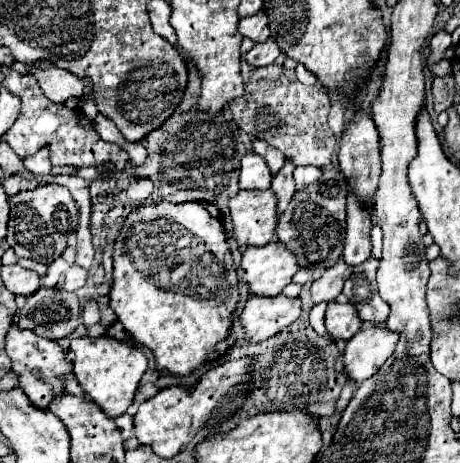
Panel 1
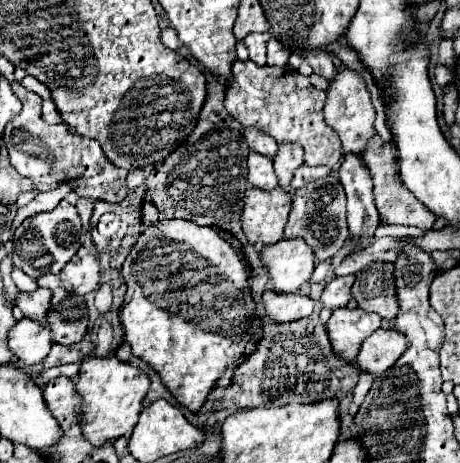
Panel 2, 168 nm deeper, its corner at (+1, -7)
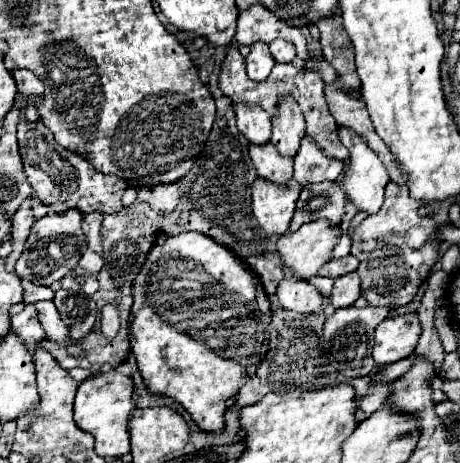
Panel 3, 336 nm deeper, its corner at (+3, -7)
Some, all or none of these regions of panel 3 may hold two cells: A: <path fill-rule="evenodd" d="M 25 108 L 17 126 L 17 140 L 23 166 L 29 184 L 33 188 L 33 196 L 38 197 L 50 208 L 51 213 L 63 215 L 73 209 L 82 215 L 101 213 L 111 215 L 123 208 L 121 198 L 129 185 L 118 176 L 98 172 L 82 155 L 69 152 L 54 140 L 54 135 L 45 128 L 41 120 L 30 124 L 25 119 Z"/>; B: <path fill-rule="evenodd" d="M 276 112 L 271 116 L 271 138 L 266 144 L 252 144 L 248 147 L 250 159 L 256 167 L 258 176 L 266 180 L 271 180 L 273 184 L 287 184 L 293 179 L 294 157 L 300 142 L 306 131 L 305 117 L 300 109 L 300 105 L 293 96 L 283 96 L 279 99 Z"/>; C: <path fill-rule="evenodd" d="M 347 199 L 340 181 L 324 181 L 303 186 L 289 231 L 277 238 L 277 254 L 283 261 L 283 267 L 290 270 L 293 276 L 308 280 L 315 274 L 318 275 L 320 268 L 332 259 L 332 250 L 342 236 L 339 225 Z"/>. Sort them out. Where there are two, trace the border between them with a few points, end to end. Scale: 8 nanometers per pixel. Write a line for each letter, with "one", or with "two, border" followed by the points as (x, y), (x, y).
A: one
B: two, border (269, 143), (283, 155), (290, 155), (293, 158)
C: two, border (338, 225), (333, 224), (328, 219), (318, 218), (303, 223), (294, 231), (289, 231)

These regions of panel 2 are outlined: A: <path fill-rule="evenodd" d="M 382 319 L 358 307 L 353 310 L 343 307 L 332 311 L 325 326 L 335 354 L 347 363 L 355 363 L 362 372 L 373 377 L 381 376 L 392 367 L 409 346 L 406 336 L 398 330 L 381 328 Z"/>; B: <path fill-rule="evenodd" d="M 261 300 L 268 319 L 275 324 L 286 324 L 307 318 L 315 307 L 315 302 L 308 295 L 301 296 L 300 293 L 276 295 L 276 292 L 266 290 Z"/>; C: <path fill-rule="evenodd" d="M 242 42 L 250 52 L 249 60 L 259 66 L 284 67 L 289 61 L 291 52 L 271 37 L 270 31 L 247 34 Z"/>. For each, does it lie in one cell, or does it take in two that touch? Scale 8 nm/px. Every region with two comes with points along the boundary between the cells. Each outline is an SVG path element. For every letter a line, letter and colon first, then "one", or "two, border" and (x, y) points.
A: two, border (380, 327), (361, 343), (355, 362)
B: one
C: two, border (270, 36), (266, 44), (266, 64)

